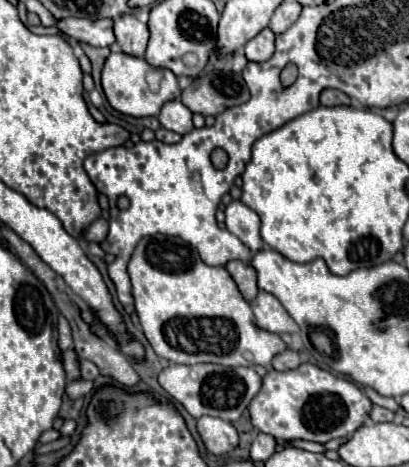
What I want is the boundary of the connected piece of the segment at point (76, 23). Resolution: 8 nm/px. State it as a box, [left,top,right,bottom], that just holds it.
[57,17,115,47]

